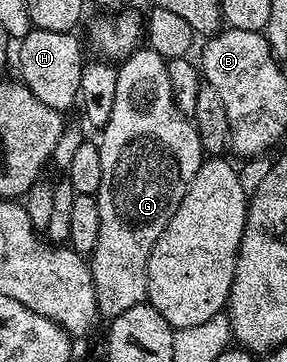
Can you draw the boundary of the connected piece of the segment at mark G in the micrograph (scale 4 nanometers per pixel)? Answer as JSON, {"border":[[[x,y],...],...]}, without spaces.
{"border":[[[141,47],[123,61],[116,70],[118,88],[114,94],[114,112],[98,137],[102,155],[102,187],[95,198],[98,203],[98,243],[90,255],[94,291],[100,317],[111,319],[130,311],[130,307],[145,304],[148,299],[148,264],[150,251],[162,235],[166,223],[178,211],[178,203],[186,195],[200,164],[206,160],[203,145],[193,122],[176,106],[176,96],[170,87],[168,62],[154,50]]]}

